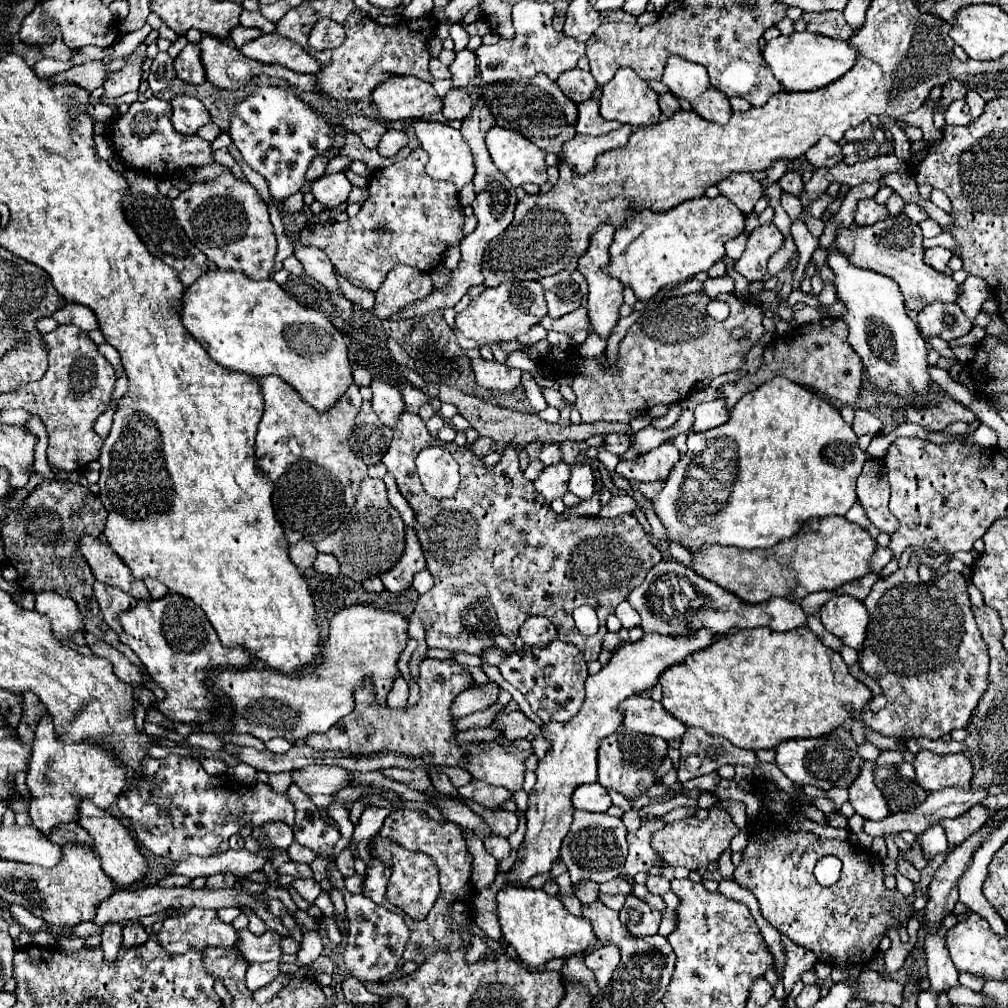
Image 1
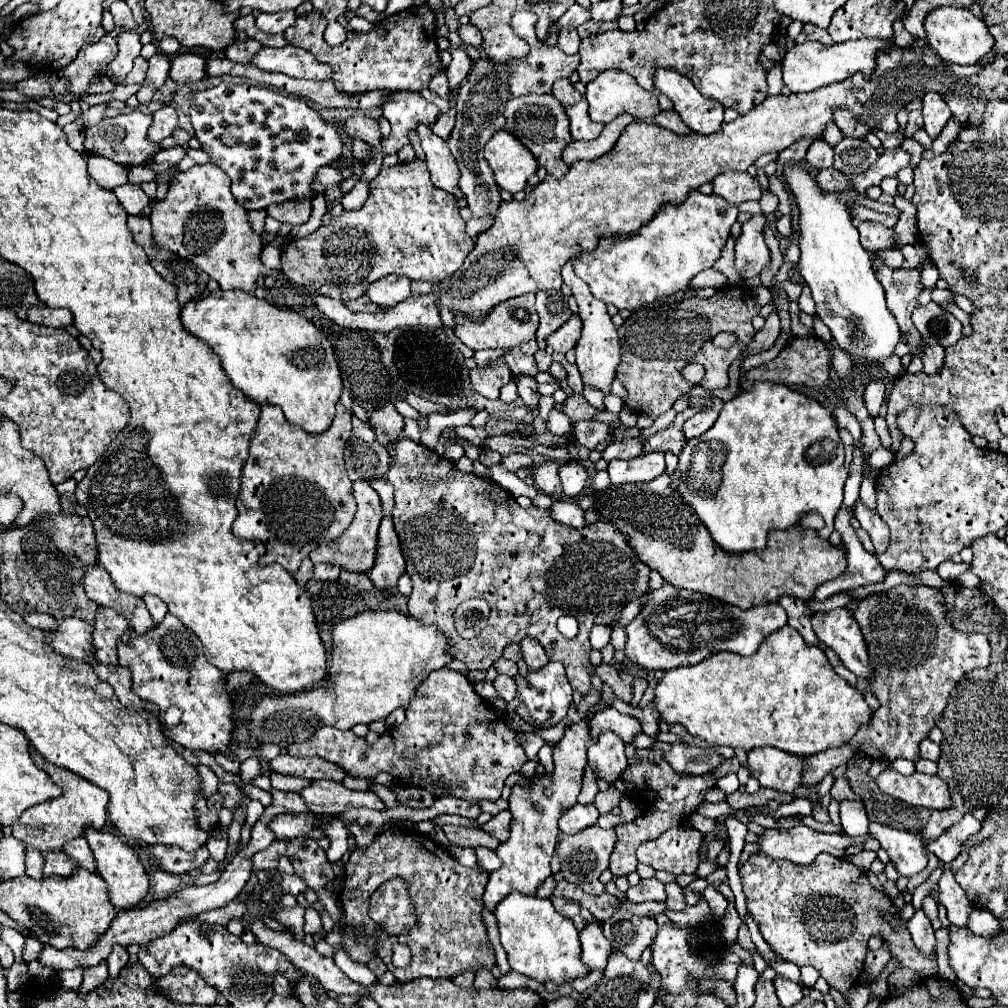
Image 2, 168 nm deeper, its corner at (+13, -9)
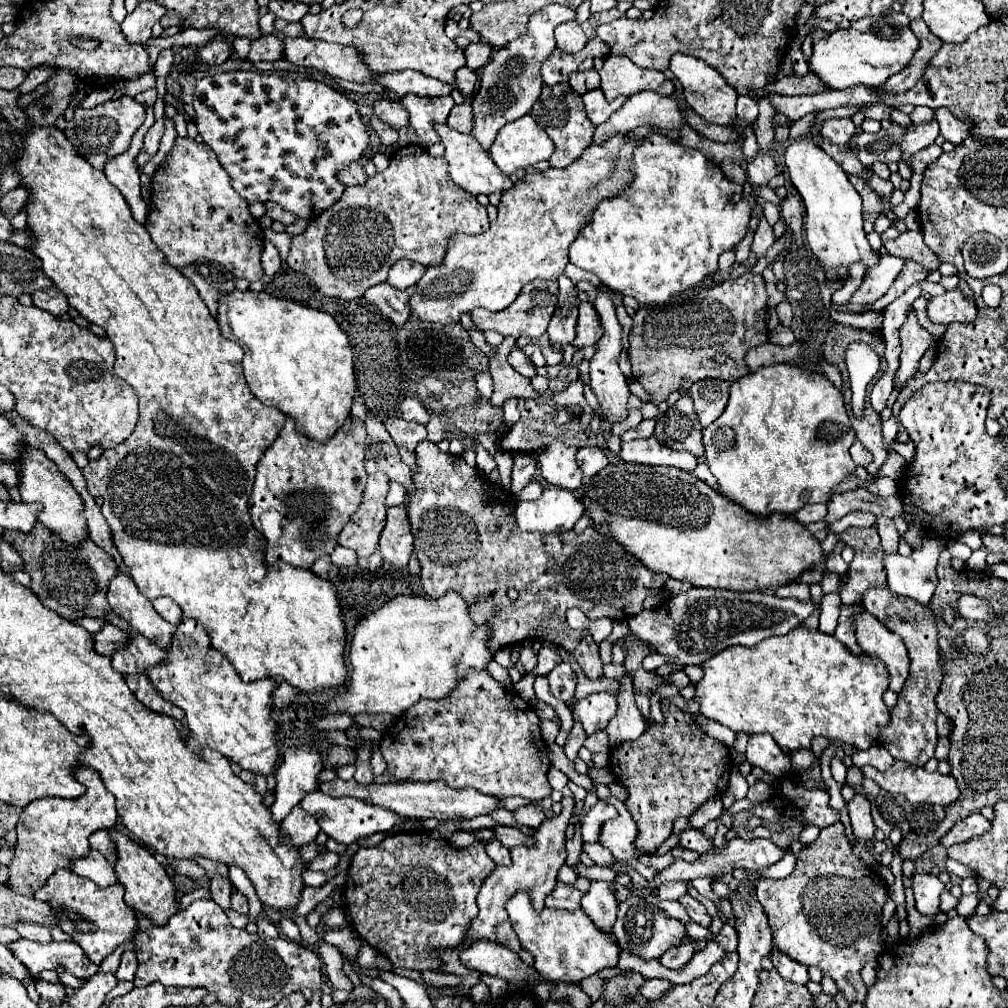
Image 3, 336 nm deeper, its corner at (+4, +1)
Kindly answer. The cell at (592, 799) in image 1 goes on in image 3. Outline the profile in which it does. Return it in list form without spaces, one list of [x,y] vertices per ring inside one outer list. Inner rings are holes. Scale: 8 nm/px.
[[[598,800],[580,820],[580,832],[584,842],[598,842],[600,826],[616,816],[616,808],[604,800]]]

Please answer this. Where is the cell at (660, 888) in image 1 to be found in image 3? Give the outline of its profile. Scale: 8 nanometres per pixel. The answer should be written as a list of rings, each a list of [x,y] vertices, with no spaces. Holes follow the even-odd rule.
[[[664,882],[656,888],[656,894],[662,898],[662,900],[678,900],[680,896],[684,896],[688,892],[686,888],[686,882]]]

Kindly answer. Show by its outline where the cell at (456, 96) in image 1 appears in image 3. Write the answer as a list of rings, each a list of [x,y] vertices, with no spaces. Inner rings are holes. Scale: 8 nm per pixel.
[[[464,102],[464,104],[454,106],[450,110],[448,126],[462,132],[462,134],[470,134],[470,130],[472,130],[472,106],[470,106],[470,102]]]

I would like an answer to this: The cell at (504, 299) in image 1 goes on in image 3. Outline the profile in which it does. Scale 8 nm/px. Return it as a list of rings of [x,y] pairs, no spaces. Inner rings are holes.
[[[532,280],[522,288],[522,294],[506,308],[500,312],[488,312],[484,308],[476,308],[472,310],[472,322],[480,328],[480,330],[494,330],[502,336],[528,336],[528,338],[540,338],[546,328],[548,322],[552,318],[552,312],[556,308],[556,298],[558,298],[558,282],[548,282],[548,280]]]

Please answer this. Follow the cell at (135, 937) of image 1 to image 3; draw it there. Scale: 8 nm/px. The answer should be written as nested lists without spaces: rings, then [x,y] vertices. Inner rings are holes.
[[[126,950],[122,954],[122,960],[120,960],[120,968],[116,970],[116,978],[118,980],[134,980],[134,972],[136,972],[136,966],[138,966],[138,960],[136,960],[136,954],[132,950]]]

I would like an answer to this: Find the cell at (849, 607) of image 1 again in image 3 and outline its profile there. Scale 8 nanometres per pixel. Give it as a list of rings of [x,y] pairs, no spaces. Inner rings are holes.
[[[866,610],[854,614],[852,622],[856,628],[856,640],[862,652],[870,658],[878,658],[880,662],[884,662],[890,674],[890,690],[900,692],[904,686],[904,680],[908,678],[908,666],[910,666],[906,646],[902,644],[900,636],[888,632]]]

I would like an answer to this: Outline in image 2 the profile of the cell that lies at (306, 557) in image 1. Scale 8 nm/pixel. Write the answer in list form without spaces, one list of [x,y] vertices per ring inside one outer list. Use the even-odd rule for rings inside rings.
[[[305,558],[303,564],[301,564],[301,568],[299,568],[299,572],[293,574],[293,578],[297,580],[299,586],[305,586],[313,578],[313,568],[315,568],[315,564],[309,558]]]

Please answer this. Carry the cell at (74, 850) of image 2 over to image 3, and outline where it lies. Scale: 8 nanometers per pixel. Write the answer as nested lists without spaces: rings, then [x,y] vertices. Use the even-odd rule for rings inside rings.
[[[96,830],[96,832],[90,836],[90,848],[102,852],[110,864],[116,862],[116,846],[114,846],[114,842],[110,840],[108,830]]]

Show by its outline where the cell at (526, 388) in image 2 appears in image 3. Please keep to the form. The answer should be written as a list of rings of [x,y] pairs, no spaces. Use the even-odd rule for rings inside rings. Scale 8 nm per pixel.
[[[518,348],[512,350],[512,356],[508,356],[508,362],[512,364],[514,370],[518,370],[522,376],[526,378],[534,378],[536,376],[536,366],[526,358],[526,354]]]

